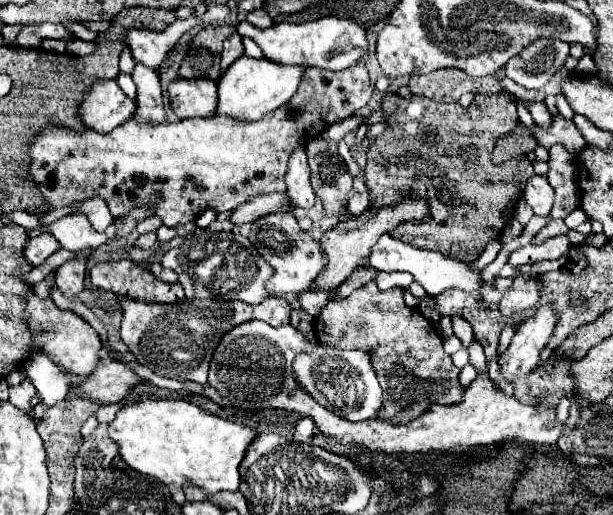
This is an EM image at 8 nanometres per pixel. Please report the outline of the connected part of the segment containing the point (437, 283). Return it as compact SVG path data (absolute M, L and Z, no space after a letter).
M382 235L380 237L380 243L376 243L376 247L372 247L372 255L368 257L368 261L370 261L372 267L376 267L380 271L388 271L388 273L406 271L406 273L410 273L426 289L426 293L432 295L432 297L440 295L446 289L462 289L466 293L472 293L472 291L480 291L480 287L484 285L482 271L472 267L472 263L462 261L458 257L444 255L440 251L414 249L414 247L394 239L390 235Z

